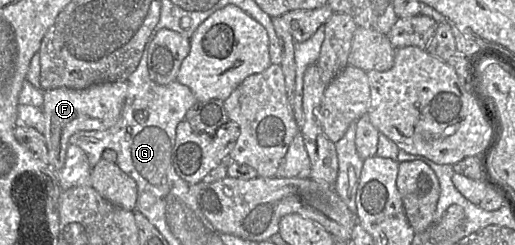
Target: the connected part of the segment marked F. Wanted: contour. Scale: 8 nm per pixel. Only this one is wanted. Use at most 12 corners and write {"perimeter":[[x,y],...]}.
{"perimeter":[[126,81],[44,92],[44,138],[57,173],[70,137],[118,120]]}

